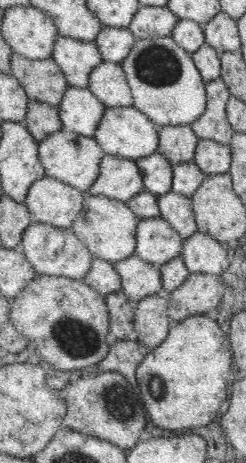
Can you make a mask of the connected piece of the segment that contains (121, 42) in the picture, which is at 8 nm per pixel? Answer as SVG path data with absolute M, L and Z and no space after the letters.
M103 26L94 42L104 61L121 64L128 58L136 39L128 28Z

